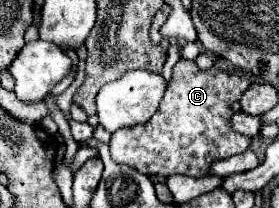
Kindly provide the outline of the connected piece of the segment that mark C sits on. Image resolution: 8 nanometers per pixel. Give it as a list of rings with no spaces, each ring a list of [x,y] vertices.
[[[180,59],[174,67],[168,91],[150,121],[118,129],[112,135],[112,159],[136,167],[144,175],[206,177],[212,161],[232,157],[250,147],[252,139],[236,133],[230,125],[234,113],[230,105],[244,95],[248,85],[250,81],[246,75],[222,71],[218,67],[202,71],[194,61]]]

